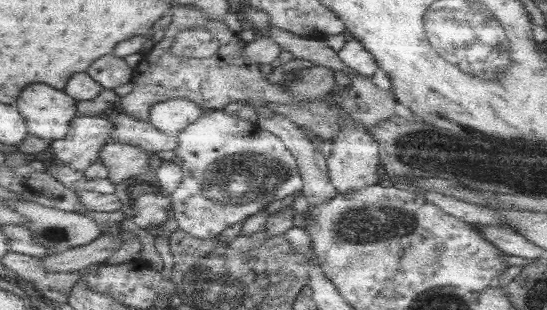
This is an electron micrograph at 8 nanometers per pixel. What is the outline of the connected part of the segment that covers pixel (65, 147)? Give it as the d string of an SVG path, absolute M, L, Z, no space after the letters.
M110 112L96 116L76 116L70 122L70 130L64 140L50 142L52 158L48 164L68 166L70 170L84 172L90 164L100 160L100 150L110 142L110 132L114 130L114 122L110 120Z

